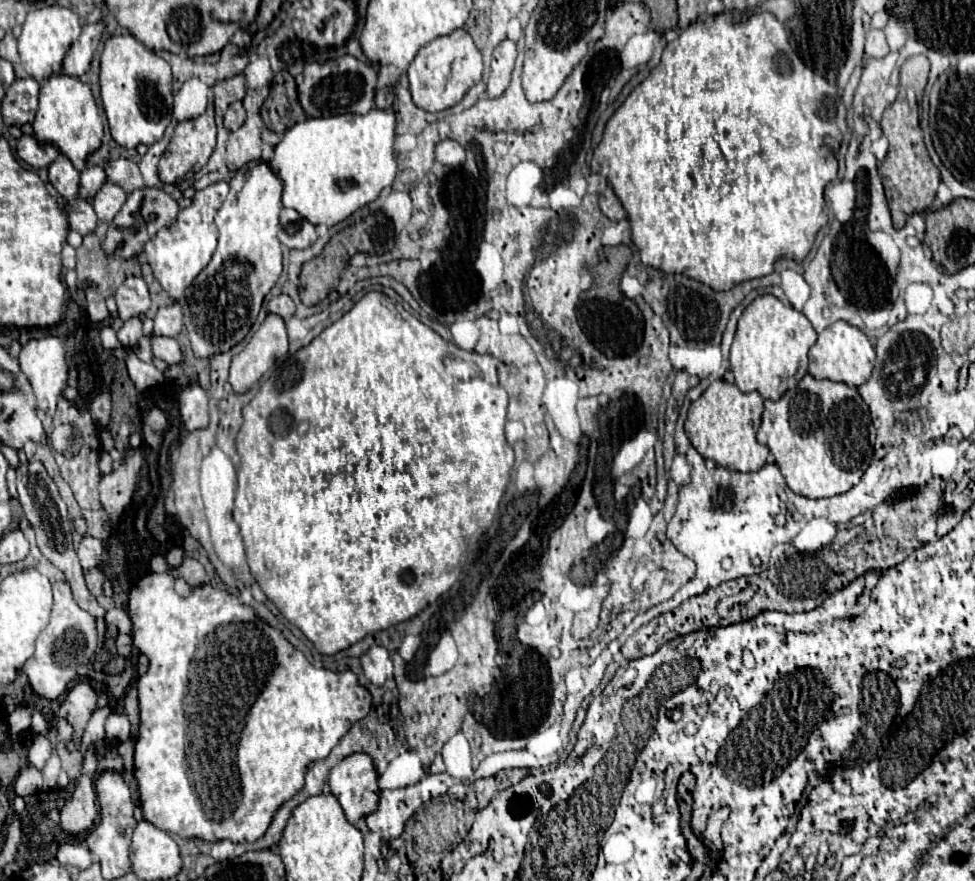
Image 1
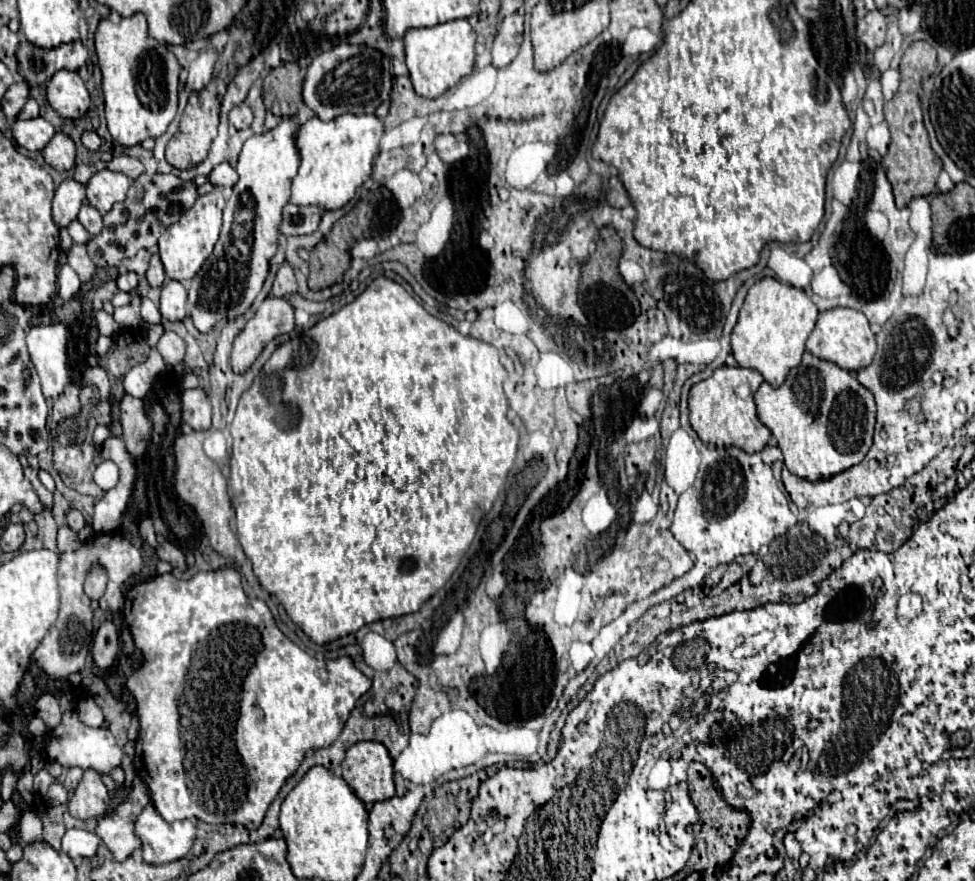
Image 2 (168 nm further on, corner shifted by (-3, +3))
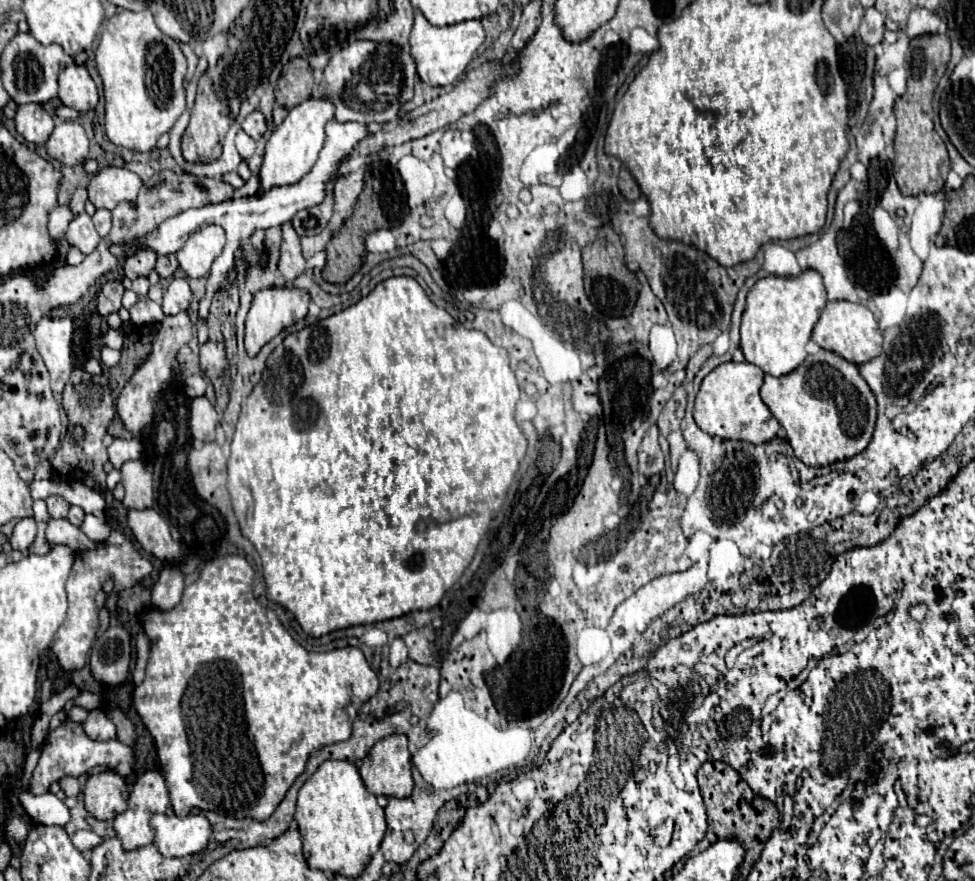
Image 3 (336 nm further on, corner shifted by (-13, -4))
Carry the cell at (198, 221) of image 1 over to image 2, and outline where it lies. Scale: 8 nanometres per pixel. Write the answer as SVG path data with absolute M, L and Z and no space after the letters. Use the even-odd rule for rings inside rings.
M216 185L210 193L198 197L194 207L188 209L180 217L178 223L170 225L170 229L166 229L162 233L162 237L158 239L158 249L160 249L160 259L162 259L168 279L174 279L174 281L192 279L194 273L198 273L198 269L206 261L206 257L210 257L210 253L218 241L220 229L222 229L222 209L224 209L230 193L232 193L230 187Z

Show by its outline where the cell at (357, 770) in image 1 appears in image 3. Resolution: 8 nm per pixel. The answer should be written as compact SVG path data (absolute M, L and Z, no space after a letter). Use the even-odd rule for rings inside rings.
M392 734L386 736L382 740L378 740L372 750L368 752L368 756L362 760L360 764L360 776L366 784L366 788L376 794L376 796L396 796L396 798L404 798L412 794L414 788L414 780L412 780L412 756L408 752L408 738L404 734Z

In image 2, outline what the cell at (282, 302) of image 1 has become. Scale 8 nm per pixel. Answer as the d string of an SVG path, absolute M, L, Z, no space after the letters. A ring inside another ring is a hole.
M284 263L274 279L274 285L272 285L272 291L270 291L270 297L288 297L288 295L294 295L296 293L296 277L294 277L294 269Z

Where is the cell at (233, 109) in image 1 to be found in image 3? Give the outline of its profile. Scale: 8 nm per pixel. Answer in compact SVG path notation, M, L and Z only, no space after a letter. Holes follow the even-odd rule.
M254 110L250 116L246 116L246 120L242 122L242 130L252 136L254 140L262 138L264 132L266 132L266 120L264 120L264 114L260 110Z

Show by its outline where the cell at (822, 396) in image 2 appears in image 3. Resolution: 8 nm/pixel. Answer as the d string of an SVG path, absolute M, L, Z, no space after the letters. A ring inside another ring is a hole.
M818 350L816 354L810 354L796 370L778 378L766 374L764 384L760 388L760 396L764 404L772 410L772 414L778 418L778 422L784 426L786 438L794 448L794 454L808 466L830 464L832 460L844 460L848 456L860 454L872 438L876 424L874 394L868 388L866 380L860 376L858 366L854 362L844 360L836 352Z

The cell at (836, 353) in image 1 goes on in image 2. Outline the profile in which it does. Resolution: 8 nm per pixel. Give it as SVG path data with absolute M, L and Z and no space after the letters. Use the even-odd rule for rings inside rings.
M838 307L820 313L816 327L806 341L806 351L822 361L836 363L838 367L850 373L858 373L860 369L866 369L872 363L876 355L876 339L874 339L874 331L868 325L868 319L860 311Z

